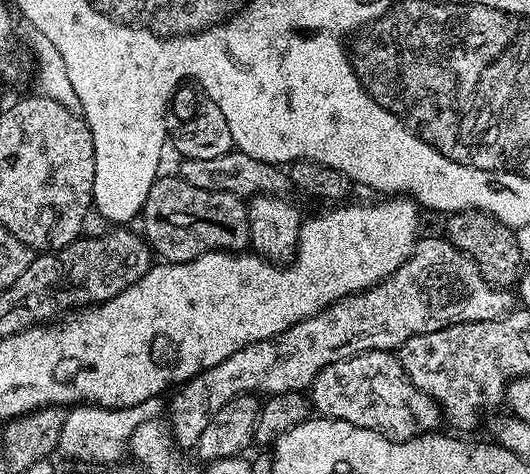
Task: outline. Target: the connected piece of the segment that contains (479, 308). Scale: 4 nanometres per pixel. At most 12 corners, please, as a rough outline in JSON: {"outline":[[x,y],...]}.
{"outline":[[443,236],[385,281],[234,351],[171,394],[195,446],[241,393],[299,393],[336,361],[497,321],[511,292]]}

